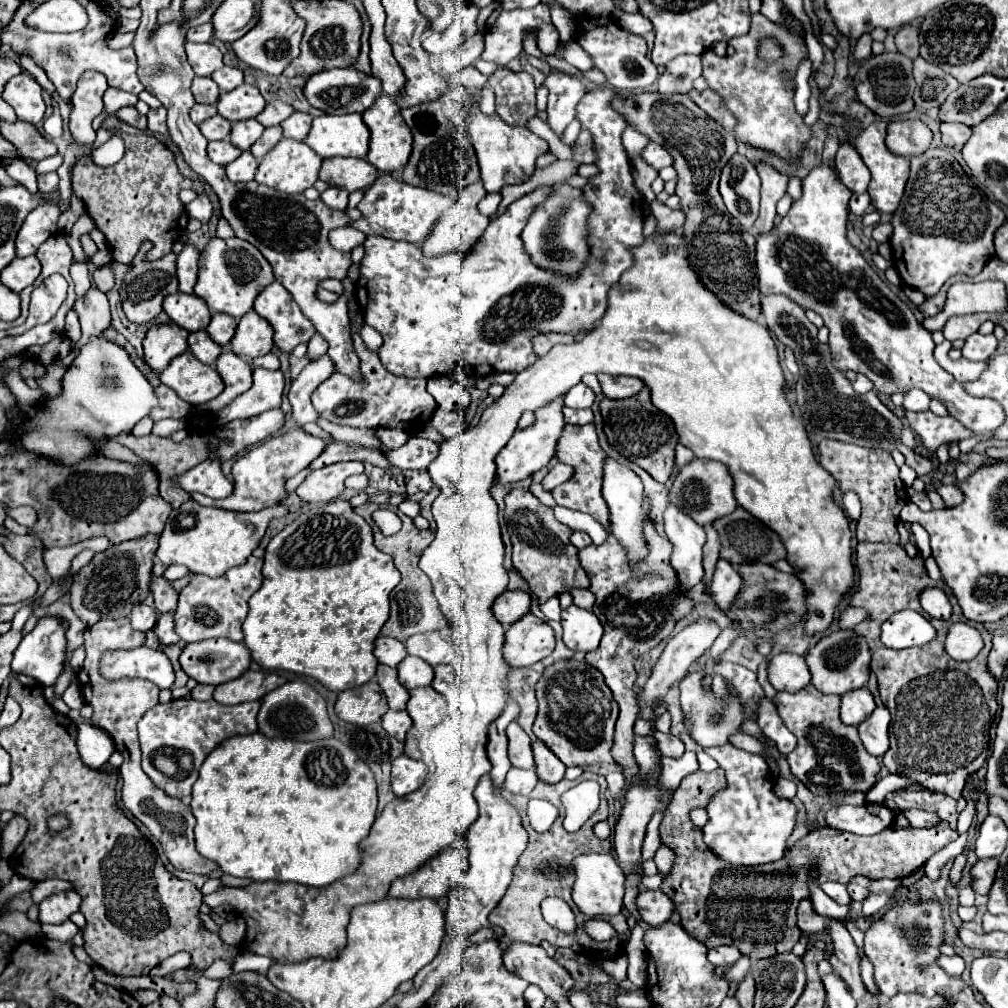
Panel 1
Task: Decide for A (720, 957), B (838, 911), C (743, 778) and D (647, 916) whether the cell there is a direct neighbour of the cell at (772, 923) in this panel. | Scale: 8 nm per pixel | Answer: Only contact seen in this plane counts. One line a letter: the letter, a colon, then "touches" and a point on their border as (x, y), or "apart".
A: touches (727, 944)
B: touches (809, 880)
C: touches (730, 862)
D: touches (670, 899)

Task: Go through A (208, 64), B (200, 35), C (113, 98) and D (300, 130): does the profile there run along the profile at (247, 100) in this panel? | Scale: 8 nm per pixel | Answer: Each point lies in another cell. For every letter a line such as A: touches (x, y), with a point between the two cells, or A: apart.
A: apart
B: apart
C: apart
D: apart

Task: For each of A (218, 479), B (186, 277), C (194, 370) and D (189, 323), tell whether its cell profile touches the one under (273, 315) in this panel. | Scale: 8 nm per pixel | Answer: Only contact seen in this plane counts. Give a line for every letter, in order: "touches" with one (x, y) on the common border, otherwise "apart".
A: apart
B: apart
C: apart
D: apart

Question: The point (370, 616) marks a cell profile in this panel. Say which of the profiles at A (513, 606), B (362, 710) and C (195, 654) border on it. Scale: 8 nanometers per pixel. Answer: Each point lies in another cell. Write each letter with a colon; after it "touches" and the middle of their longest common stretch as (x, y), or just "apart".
A: apart
B: touches (355, 687)
C: touches (248, 649)

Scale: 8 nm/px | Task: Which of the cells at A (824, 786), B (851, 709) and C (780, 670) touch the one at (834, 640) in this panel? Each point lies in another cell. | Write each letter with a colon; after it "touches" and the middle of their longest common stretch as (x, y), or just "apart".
A: touches (822, 692)
B: touches (852, 690)
C: touches (808, 669)

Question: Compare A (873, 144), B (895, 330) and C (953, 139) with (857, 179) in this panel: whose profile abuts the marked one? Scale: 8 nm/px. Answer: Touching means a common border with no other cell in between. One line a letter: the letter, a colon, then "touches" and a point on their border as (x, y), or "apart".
A: touches (862, 161)
B: touches (842, 180)
C: apart

